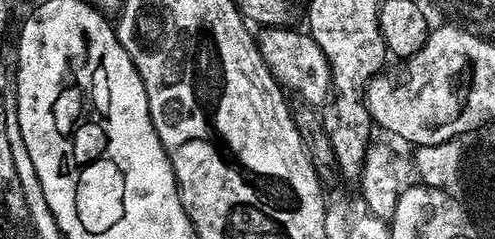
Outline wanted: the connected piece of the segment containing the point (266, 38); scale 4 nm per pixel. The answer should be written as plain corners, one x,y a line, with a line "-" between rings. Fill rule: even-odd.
268,26
259,29
256,34
258,51
272,76
285,91
295,90
297,97
309,106
321,107
331,93
330,65
320,52
320,44
308,32
302,34
298,28
288,26

